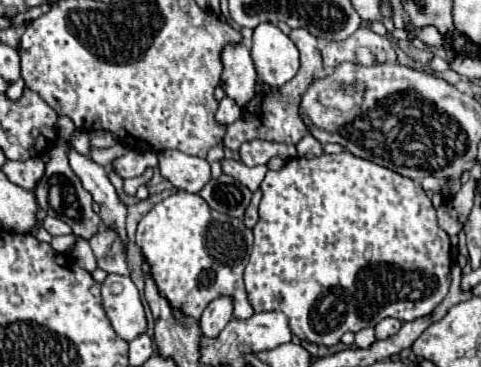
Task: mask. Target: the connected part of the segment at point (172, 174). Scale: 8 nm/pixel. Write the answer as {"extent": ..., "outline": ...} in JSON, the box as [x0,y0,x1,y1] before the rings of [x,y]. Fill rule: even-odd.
{"extent":[158,150,210,192],"outline":[[[180,150],[158,152],[158,168],[172,186],[184,192],[200,192],[210,182],[210,164]]]}

